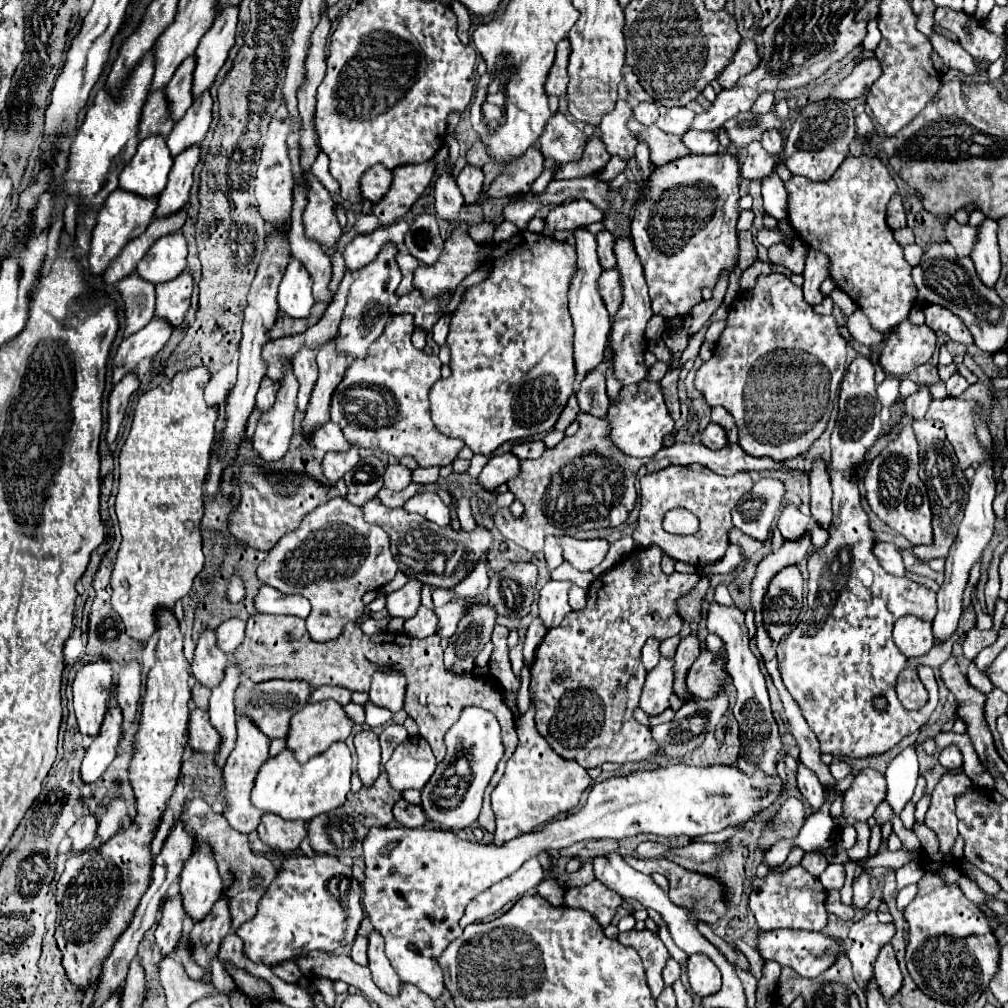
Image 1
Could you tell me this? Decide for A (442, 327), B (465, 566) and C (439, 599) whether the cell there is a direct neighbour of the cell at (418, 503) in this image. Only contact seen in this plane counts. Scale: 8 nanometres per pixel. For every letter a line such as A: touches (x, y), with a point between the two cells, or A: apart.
A: apart
B: touches (425, 518)
C: apart

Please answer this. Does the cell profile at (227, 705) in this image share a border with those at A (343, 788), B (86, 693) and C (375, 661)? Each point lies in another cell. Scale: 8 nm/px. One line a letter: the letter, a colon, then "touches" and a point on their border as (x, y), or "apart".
A: apart
B: apart
C: touches (237, 665)

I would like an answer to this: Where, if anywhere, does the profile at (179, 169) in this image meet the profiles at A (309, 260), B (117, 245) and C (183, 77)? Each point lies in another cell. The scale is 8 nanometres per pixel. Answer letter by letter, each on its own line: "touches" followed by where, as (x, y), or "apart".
A: apart
B: touches (157, 207)
C: apart

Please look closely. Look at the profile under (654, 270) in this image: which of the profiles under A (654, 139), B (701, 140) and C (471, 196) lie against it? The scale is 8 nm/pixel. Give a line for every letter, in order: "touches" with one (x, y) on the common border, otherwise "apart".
A: touches (672, 161)
B: touches (704, 153)
C: apart

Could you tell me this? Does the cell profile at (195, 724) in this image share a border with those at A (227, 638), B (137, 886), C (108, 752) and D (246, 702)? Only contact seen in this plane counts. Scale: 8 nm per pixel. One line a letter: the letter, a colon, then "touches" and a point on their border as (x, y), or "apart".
A: apart
B: touches (187, 728)
C: apart
D: apart

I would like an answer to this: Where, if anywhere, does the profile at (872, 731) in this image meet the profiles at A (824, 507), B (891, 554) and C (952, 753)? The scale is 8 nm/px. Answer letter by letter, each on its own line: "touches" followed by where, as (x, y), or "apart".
A: touches (831, 497)
B: touches (881, 565)
C: apart

